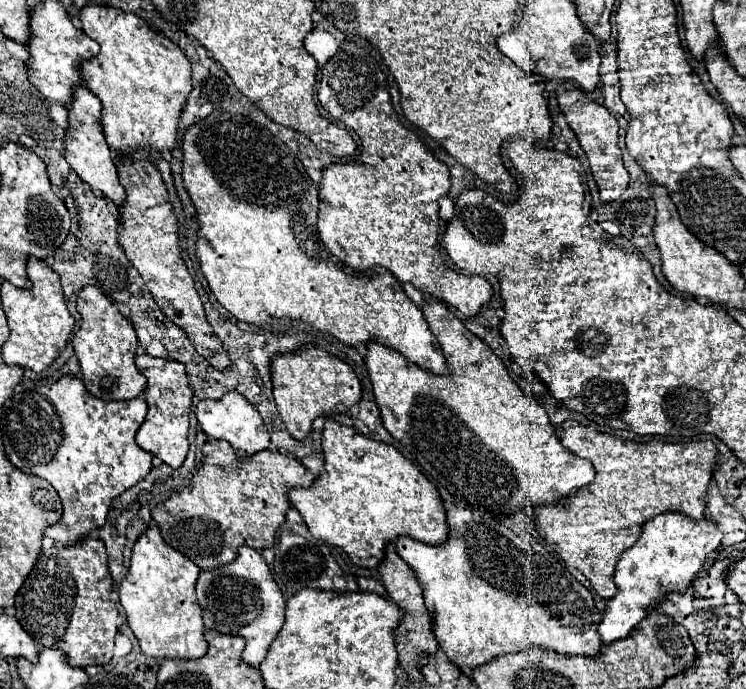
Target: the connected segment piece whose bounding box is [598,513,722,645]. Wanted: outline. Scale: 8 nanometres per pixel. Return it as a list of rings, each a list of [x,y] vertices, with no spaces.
[[[664,513],[644,523],[642,535],[634,547],[626,549],[616,563],[616,595],[608,599],[598,627],[604,645],[626,639],[630,631],[652,611],[656,601],[670,593],[684,593],[700,573],[704,561],[720,547],[722,533],[710,519],[692,521],[682,513]]]

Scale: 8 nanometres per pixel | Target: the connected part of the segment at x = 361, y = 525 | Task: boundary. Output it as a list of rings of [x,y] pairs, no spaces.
[[[326,419],[322,431],[324,473],[310,489],[292,489],[288,499],[304,517],[312,537],[340,547],[356,567],[374,569],[384,561],[384,551],[390,541],[406,535],[426,545],[444,545],[448,537],[448,521],[438,489],[412,465],[396,447],[356,433],[334,419]]]

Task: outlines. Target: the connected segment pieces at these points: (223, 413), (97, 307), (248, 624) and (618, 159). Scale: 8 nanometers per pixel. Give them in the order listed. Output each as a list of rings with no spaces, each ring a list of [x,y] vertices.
[[[226,393],[218,401],[202,401],[196,407],[196,417],[202,427],[202,431],[208,435],[208,439],[222,439],[228,441],[238,457],[250,457],[258,451],[264,451],[270,447],[270,435],[268,429],[260,417],[260,413],[240,395],[240,393]]]
[[[84,287],[78,293],[78,311],[82,325],[76,331],[72,345],[80,361],[84,385],[98,399],[134,399],[146,389],[146,377],[134,365],[138,337],[132,323],[118,311],[116,303],[96,287]]]
[[[252,547],[238,549],[236,561],[220,569],[200,573],[196,593],[200,607],[204,607],[202,611],[206,629],[244,637],[246,649],[242,653],[242,659],[250,667],[258,669],[260,663],[266,659],[268,647],[272,645],[272,641],[276,639],[278,631],[284,625],[284,607],[286,607],[286,599],[276,581],[272,579],[272,573],[264,557]]]
[[[566,81],[566,83],[558,85],[556,97],[558,97],[562,113],[566,115],[568,125],[576,133],[576,139],[578,139],[580,147],[588,155],[594,181],[596,181],[596,185],[600,189],[600,201],[616,201],[628,187],[628,171],[624,169],[622,151],[618,147],[618,123],[616,123],[616,119],[610,115],[610,111],[606,107],[602,107],[600,103],[588,99],[580,91],[582,89],[576,83]]]

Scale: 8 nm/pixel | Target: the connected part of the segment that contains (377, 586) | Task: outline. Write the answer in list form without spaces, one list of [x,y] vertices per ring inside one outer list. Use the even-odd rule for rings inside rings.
[[[358,577],[358,587],[360,587],[360,591],[364,591],[364,593],[376,593],[376,595],[380,595],[380,597],[388,597],[384,585],[382,585],[380,581],[376,581],[376,579]]]

